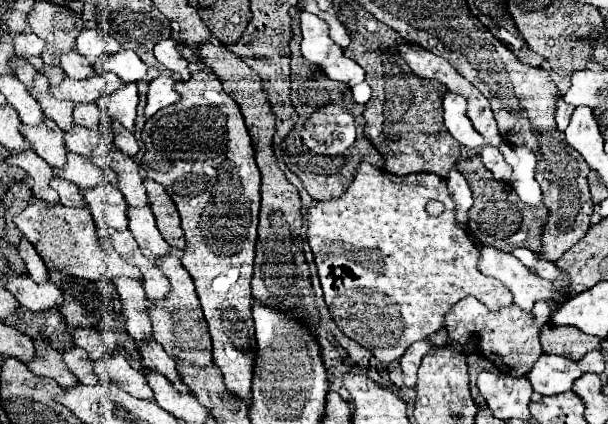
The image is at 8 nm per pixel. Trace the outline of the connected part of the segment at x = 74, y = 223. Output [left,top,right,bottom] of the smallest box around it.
[16,198,142,284]

